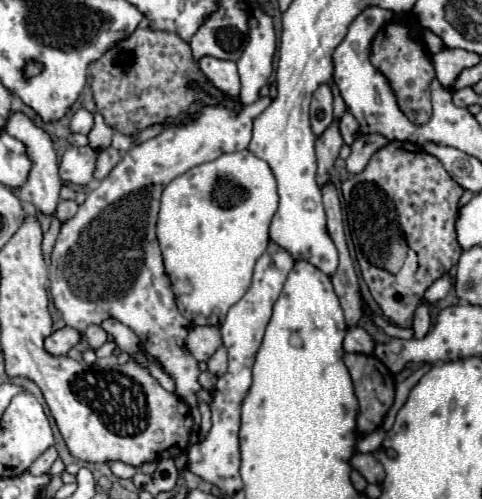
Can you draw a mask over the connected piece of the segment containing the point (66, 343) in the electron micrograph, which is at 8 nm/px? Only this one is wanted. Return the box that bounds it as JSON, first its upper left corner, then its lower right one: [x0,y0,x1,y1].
[44,326,82,356]

